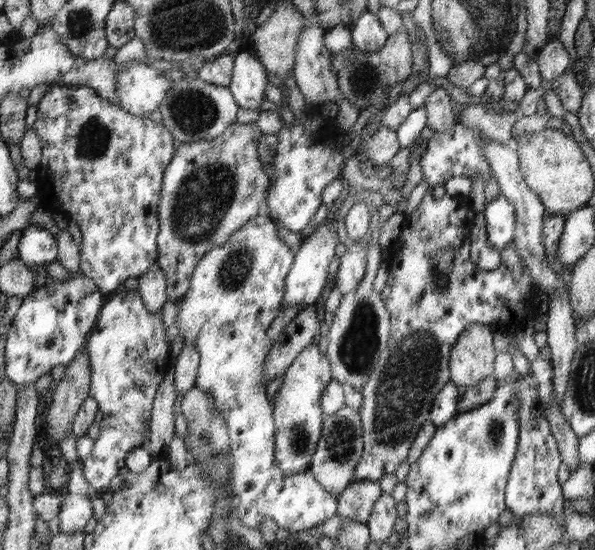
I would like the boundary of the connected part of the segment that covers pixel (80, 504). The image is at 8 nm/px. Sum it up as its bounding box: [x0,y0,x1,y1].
[60,493,93,533]

